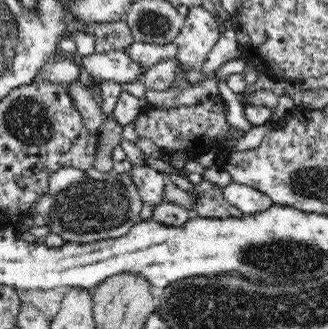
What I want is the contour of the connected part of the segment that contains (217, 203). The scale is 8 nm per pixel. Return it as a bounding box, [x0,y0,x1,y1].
[191,179,242,219]

